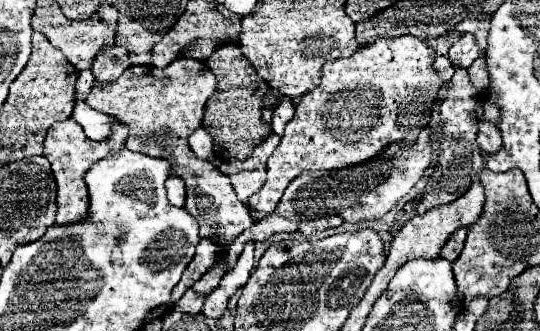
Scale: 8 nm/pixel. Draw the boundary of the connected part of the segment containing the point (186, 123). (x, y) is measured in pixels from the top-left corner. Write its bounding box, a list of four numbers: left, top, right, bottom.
[86,57,254,293]

